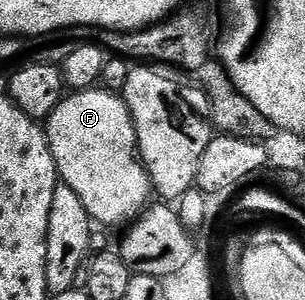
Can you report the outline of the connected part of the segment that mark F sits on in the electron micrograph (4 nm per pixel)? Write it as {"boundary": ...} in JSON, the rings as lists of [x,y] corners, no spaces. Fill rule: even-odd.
{"boundary":[[[105,87],[71,92],[62,98],[56,111],[52,111],[52,115],[46,118],[44,128],[61,184],[76,191],[76,196],[80,198],[80,203],[84,203],[84,211],[88,211],[91,222],[126,227],[138,220],[138,216],[151,204],[152,186],[146,168],[142,165],[142,158],[138,156],[138,140],[132,115],[117,92]]]}

